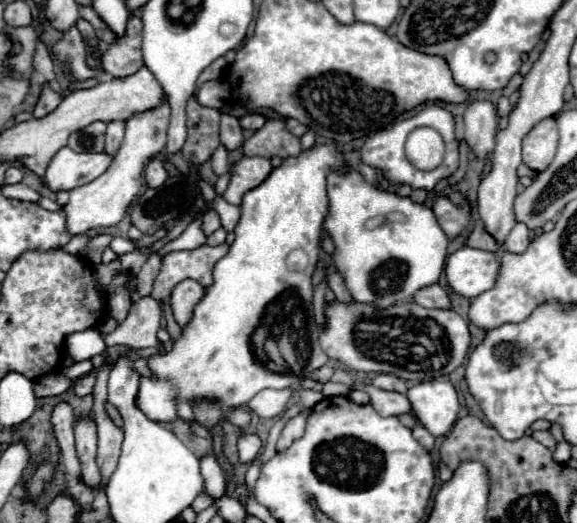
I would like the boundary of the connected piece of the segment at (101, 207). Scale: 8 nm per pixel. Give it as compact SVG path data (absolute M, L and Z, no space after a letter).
M163 95L163 101L159 103L159 107L143 113L135 113L127 119L123 145L115 155L113 163L109 165L109 169L95 181L69 191L71 199L63 209L67 213L67 229L71 235L81 235L81 233L87 233L89 229L99 229L99 227L111 227L125 217L131 201L141 191L143 169L147 161L165 149L169 115L171 115L171 109L167 105L167 97Z

